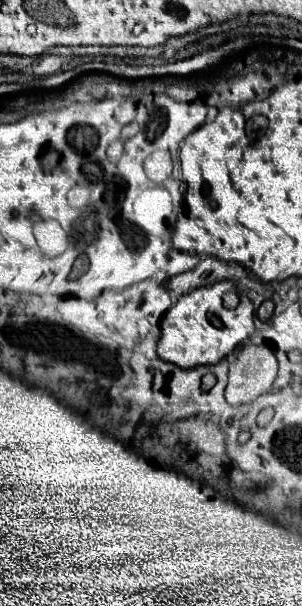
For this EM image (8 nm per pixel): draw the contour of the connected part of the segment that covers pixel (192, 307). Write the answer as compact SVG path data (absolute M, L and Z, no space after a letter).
M217 282L213 286L197 288L179 296L179 300L165 312L161 320L161 338L157 342L159 358L183 370L203 364L217 364L229 352L233 352L237 344L247 340L255 332L253 326L255 308L249 302L249 298L241 292L237 292L239 304L235 308L225 308L223 294L227 292L237 292L237 290L231 282Z

